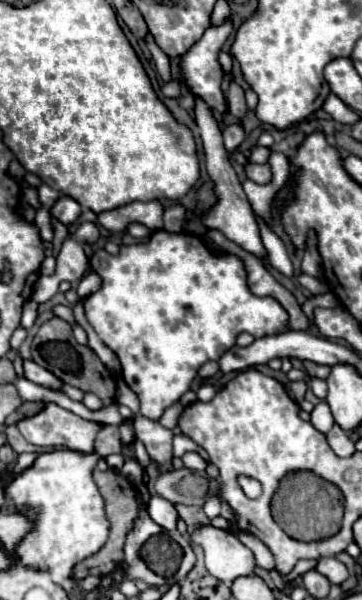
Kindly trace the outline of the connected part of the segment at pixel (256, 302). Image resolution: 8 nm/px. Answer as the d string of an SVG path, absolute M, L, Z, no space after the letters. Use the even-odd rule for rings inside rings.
M154 231L146 243L120 247L120 255L96 251L90 265L104 283L100 291L82 301L86 319L100 339L118 355L124 379L138 395L142 405L140 413L148 419L160 419L164 409L190 389L200 365L224 355L240 333L248 331L254 337L266 337L288 331L288 311L274 297L256 297L250 293L244 263L236 255L212 253L204 241L190 233Z

